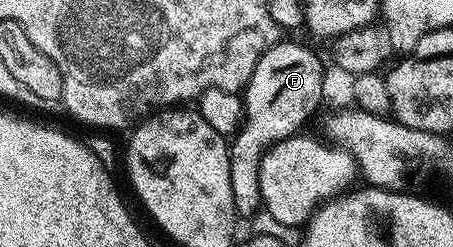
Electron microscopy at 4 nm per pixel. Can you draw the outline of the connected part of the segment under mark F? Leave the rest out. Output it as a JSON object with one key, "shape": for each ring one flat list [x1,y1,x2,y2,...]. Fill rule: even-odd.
{"shape":[[280,42,263,52,242,97,245,119,230,141,229,182,233,182,235,215,250,218,260,211,259,162,272,144,296,135,323,100,323,64,311,48]]}

